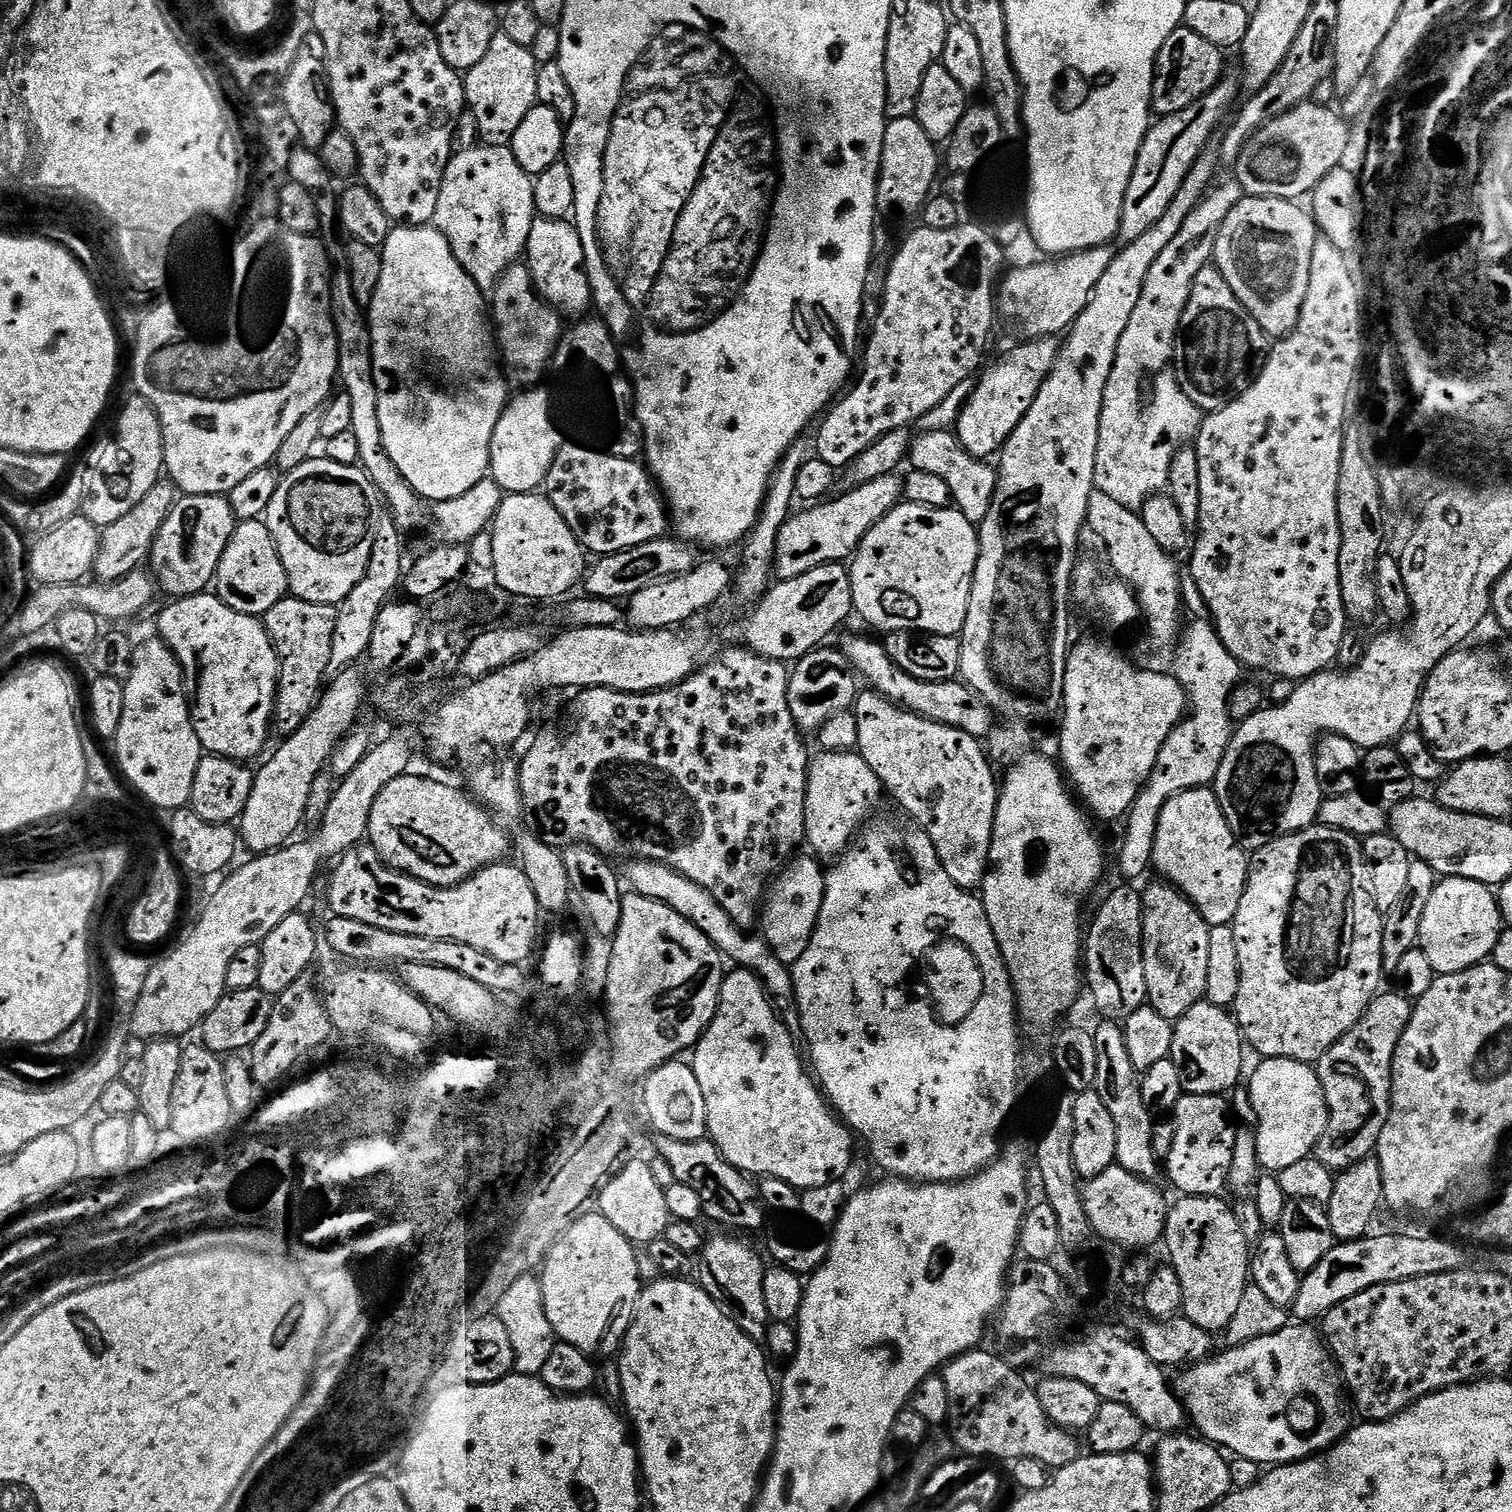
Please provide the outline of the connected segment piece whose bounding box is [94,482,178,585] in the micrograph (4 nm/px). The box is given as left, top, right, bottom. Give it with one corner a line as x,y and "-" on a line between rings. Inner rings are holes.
161,482
147,492
146,498
110,526
106,526
100,534
100,549
94,569
94,576
99,583
109,585
125,579
131,572
137,571
147,561
152,552
154,542
158,538
158,530
162,530
162,522
170,514
178,499
178,489
171,482

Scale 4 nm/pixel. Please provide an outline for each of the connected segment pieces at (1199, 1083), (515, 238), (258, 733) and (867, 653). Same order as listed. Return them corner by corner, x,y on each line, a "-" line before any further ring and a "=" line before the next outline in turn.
1201,1002
1186,1010
1182,1019
1175,1021
1170,1058
1174,1066
1178,1066
1178,1078
1182,1078
1187,1095
1218,1096
1231,1093
1241,1083
1244,1052
1246,1041
1231,1011
=
479,147
457,151
446,166
432,224
450,242
450,250
454,250
462,270
474,278
481,290
491,290
506,269
525,255
530,226
537,214
533,177
518,166
511,147
=
211,591
182,596
160,612
159,639
176,655
184,679
190,685
192,725
201,749
214,756
252,762
273,731
272,711
280,663
257,617
230,610
=
856,636
848,645
843,645
842,651
848,657
853,669
863,679
864,676
868,679
867,687
869,689
894,701
904,711
913,712
922,718
945,724
951,728
957,728
977,738
984,738
984,735
991,730
994,716
988,705
976,695
973,688
968,687
959,679
926,682
906,674
890,658
888,651
879,639
867,640
864,636

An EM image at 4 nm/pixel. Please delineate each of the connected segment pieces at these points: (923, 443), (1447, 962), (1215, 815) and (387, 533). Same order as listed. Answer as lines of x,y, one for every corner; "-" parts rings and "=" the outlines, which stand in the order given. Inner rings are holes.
955,431
921,433
913,439
910,449
910,464
917,472
934,474
950,486
952,504
959,508
971,524
979,526
986,518
996,493
997,469
987,459
971,456
960,444
=
1447,877
1437,883
1434,894
1430,894
1430,902
1426,902
1426,914
1422,914
1422,930
1418,947
1430,958
1430,966
1434,966
1437,974
1445,976
1483,964
1491,957
1494,942
1498,942
1502,931
1500,907
1496,905
1496,892
1489,885
1478,881
1470,881
1462,877
=
1211,787
1187,789
1170,798
1162,807
1157,833
1154,834
1151,867
1160,871
1164,875
1161,877
1192,903
1209,928
1229,926
1234,914
1238,914
1238,902
1242,902
1242,894
1248,881
1249,859
1249,853
1240,847
1236,836
1230,830
1222,814
1222,806
=
381,515
376,525
376,541
370,549
370,562
366,562
366,574
362,574
362,582
358,582
358,586
354,586
354,590
350,590
350,594
346,594
344,601
336,608
334,642
330,649
328,667
329,677
335,678
343,672
355,669
356,663
359,660
361,663
367,657
374,622
378,622
378,614
382,614
385,606
397,595
406,575
404,544
400,539
402,533
391,515

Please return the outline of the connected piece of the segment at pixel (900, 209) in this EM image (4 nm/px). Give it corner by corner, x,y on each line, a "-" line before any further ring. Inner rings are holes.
915,116
889,120
886,126
886,138
882,142
882,162
880,163
880,177
876,187
876,211
888,220
908,220
911,216
919,217
924,210
924,204
933,195
932,187
936,184
936,171
942,168
942,160
936,157
938,146
922,130

